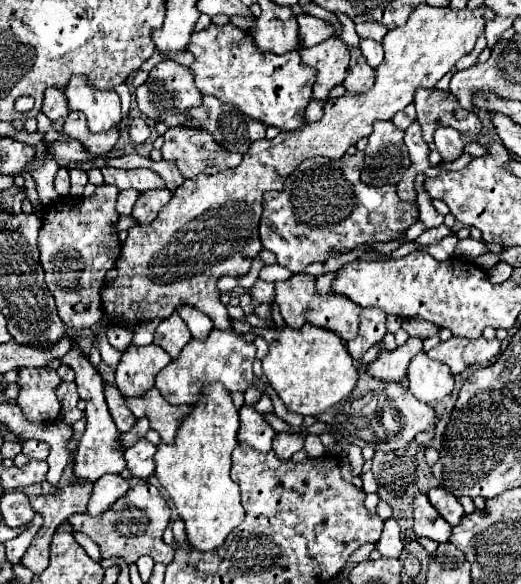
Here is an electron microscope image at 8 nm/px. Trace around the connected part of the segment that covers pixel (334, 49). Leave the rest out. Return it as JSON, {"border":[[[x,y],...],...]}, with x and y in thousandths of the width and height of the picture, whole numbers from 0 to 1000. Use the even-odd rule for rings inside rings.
{"border":[[[637,63],[630,70],[618,70],[614,77],[580,84],[576,104],[610,122],[599,166],[607,173],[622,173],[630,170],[630,159],[637,156],[637,149],[656,142],[660,132],[668,128],[672,91],[668,91],[668,77],[656,67]]]}

